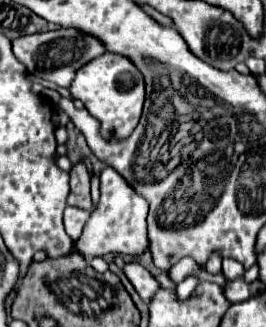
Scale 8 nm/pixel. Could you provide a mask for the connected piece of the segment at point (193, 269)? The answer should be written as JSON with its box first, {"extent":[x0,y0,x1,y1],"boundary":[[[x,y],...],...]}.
{"extent":[168,257,226,287],"boundary":[[[191,257],[182,258],[168,271],[169,277],[177,285],[188,276],[196,276],[199,282],[213,282],[223,287],[226,284],[222,273],[217,275],[209,274],[204,267],[199,266]]]}

